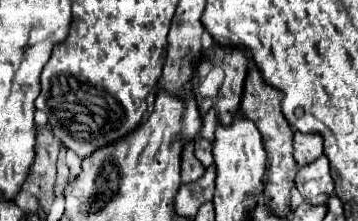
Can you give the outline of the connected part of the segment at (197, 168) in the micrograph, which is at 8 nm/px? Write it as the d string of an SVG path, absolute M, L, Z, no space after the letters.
M185 144L183 148L183 156L181 156L181 182L195 182L203 176L205 166L195 158L193 154L193 144Z

